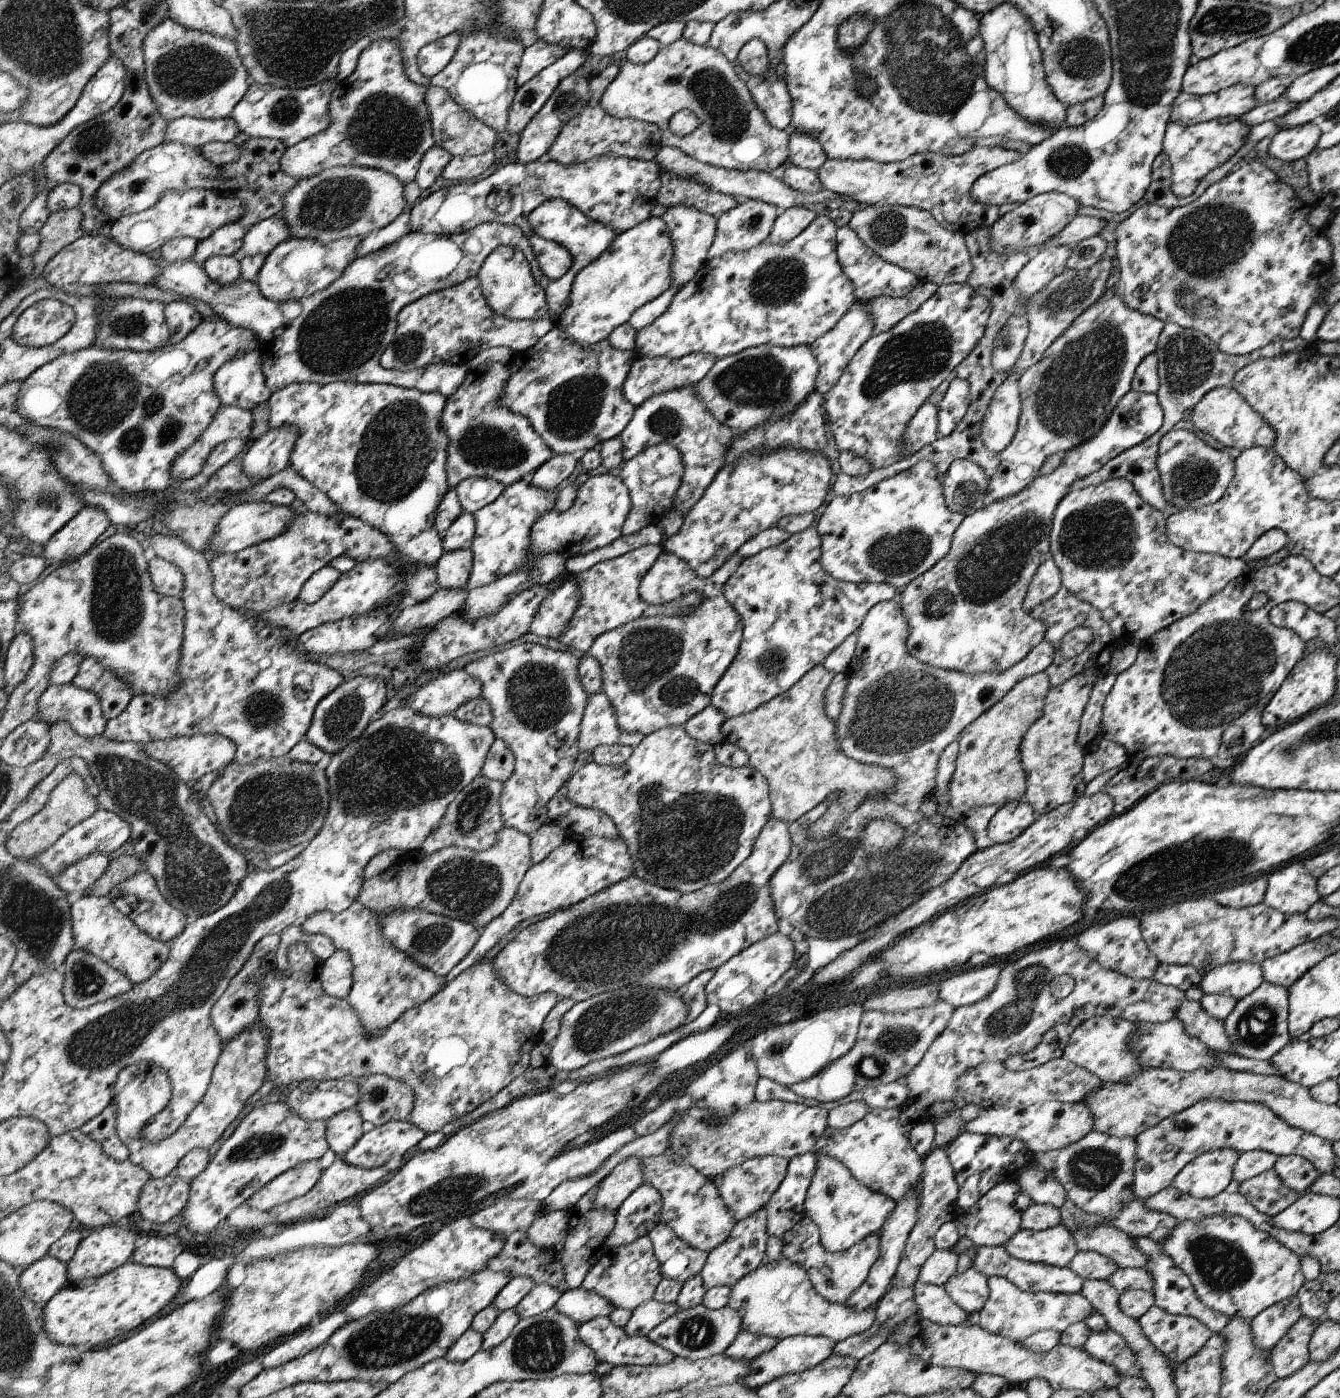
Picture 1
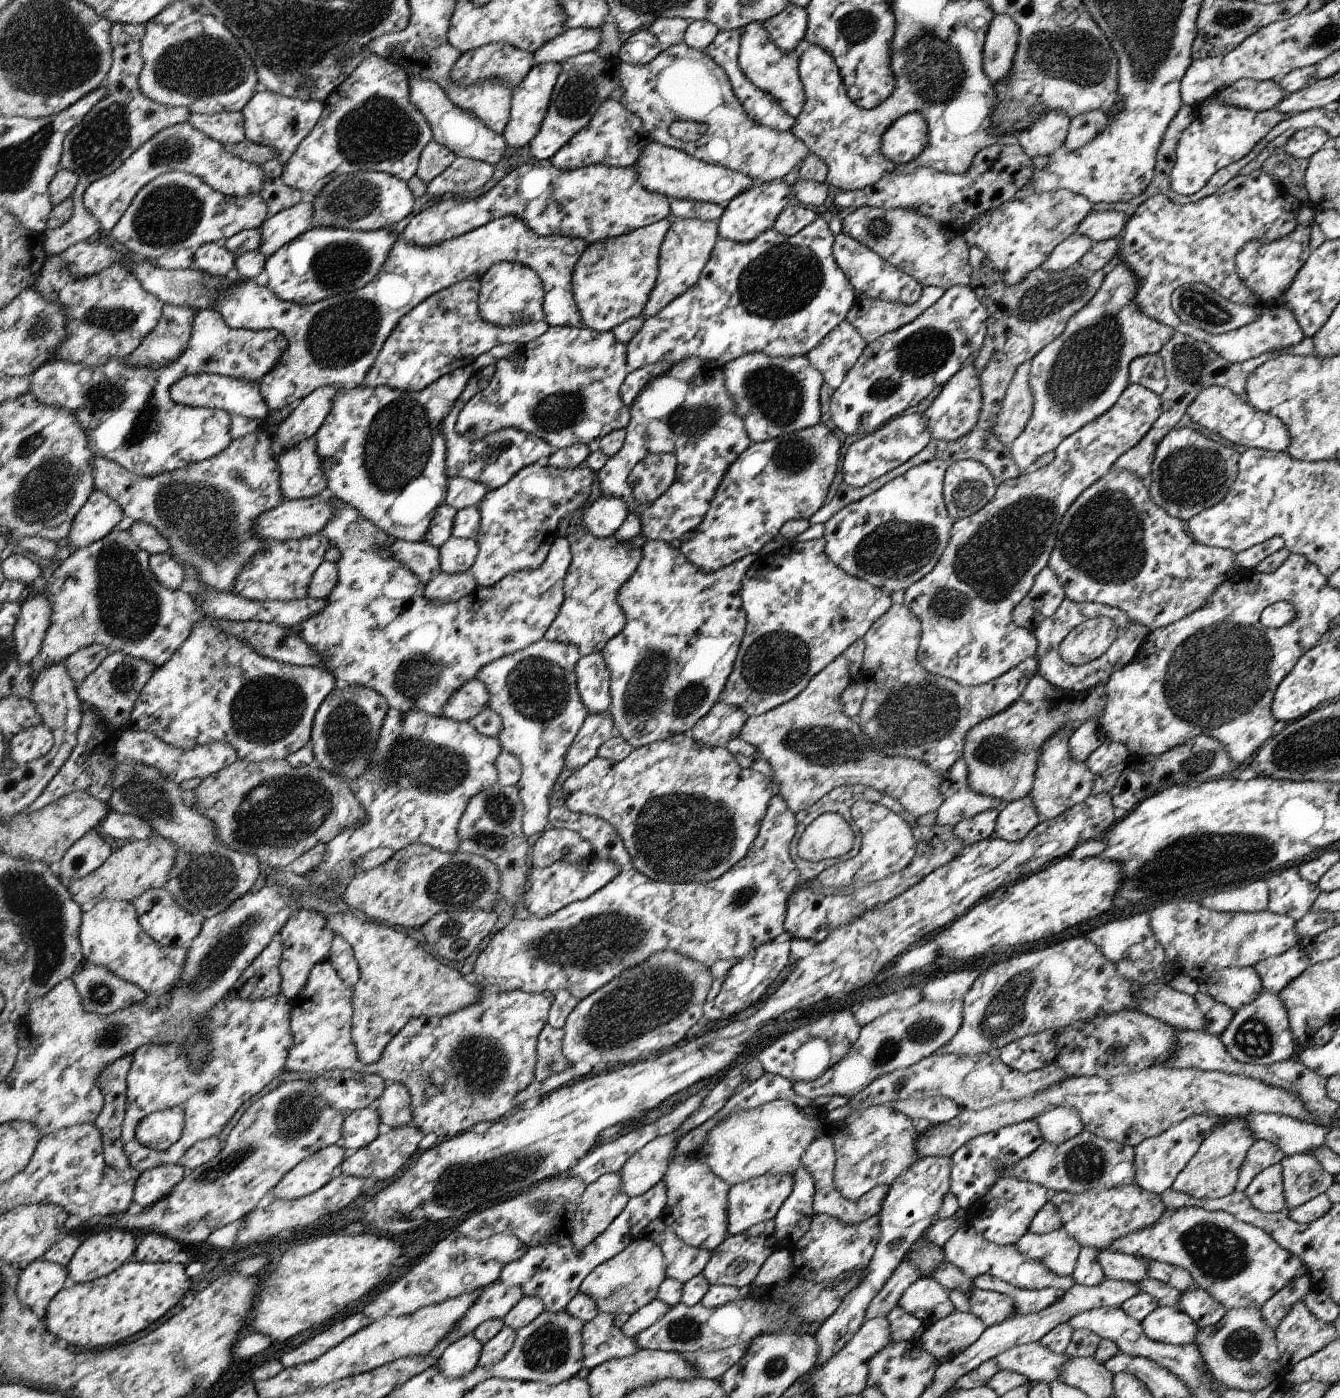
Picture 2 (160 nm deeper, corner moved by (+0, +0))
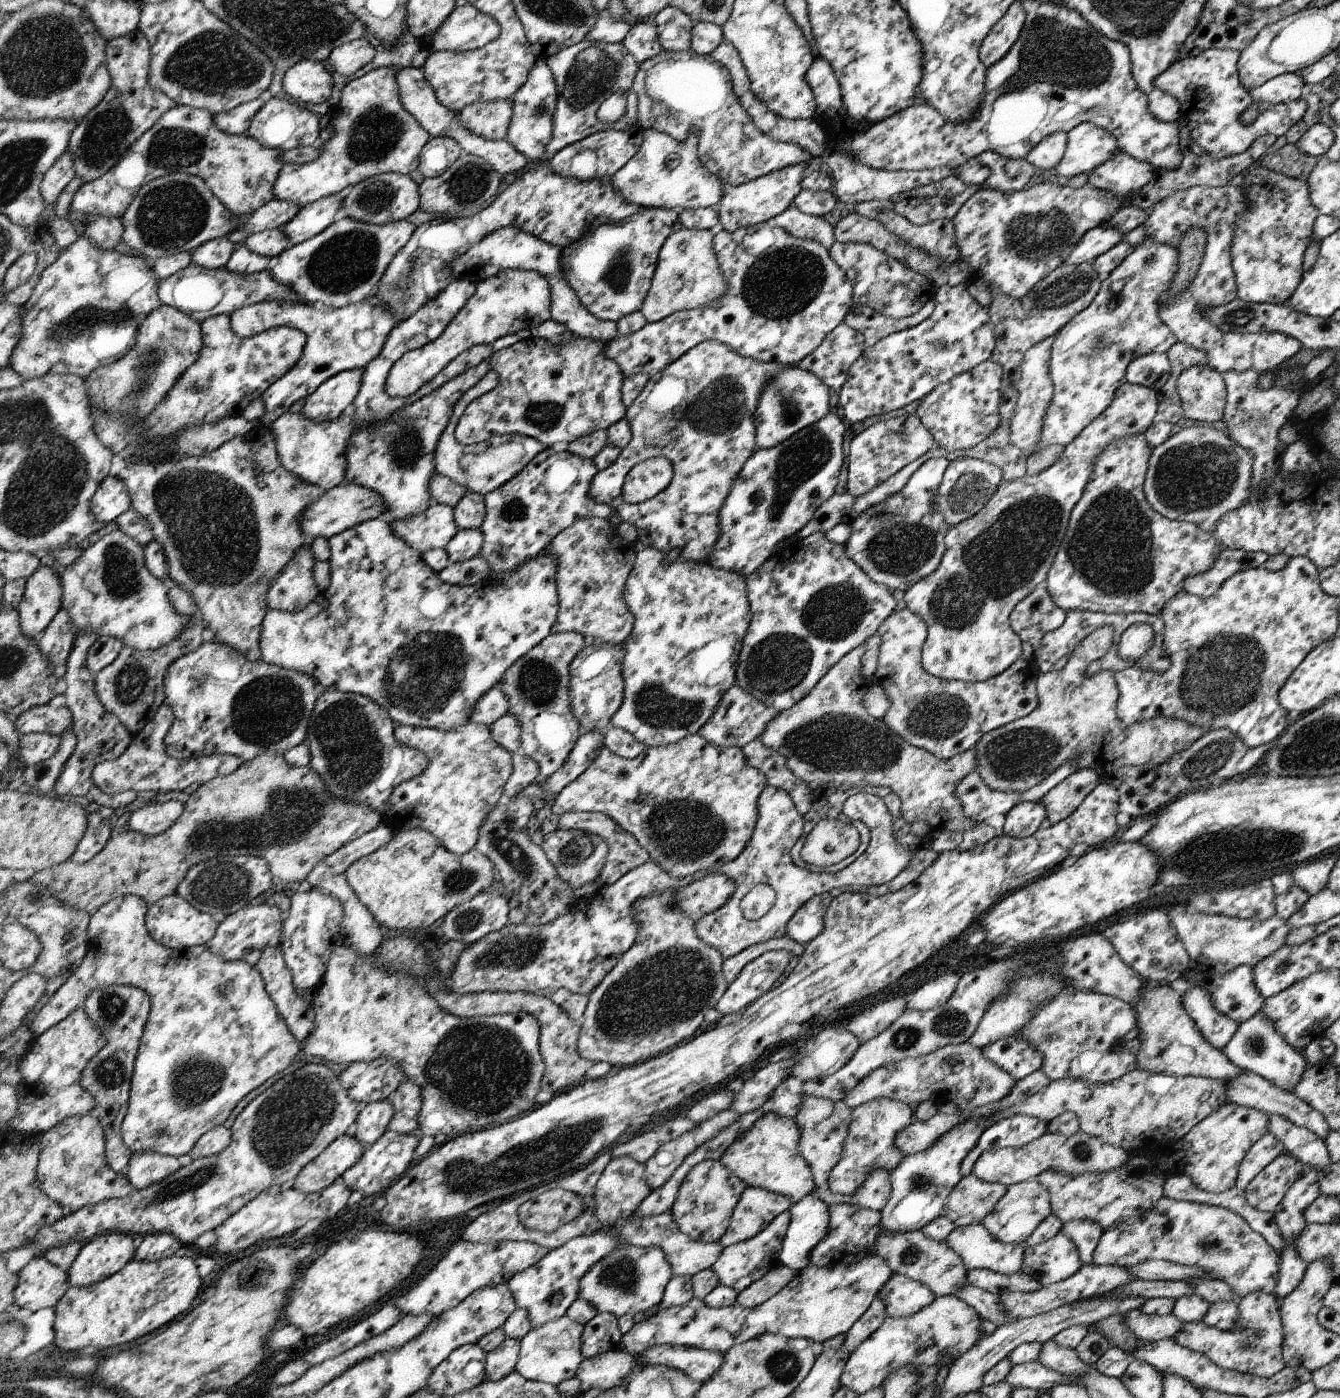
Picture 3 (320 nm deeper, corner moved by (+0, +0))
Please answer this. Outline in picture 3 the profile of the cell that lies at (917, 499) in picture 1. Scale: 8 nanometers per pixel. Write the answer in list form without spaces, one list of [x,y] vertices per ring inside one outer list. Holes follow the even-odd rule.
[[[930,456],[898,494],[872,508],[868,507],[850,523],[853,536],[844,545],[847,555],[875,583],[887,586],[890,590],[906,592],[941,564],[948,551],[945,536],[950,526],[944,515],[933,509],[933,502],[949,463],[947,458]]]

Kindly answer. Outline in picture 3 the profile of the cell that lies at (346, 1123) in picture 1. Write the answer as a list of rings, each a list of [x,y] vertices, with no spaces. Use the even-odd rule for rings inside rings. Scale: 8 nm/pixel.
[[[388,1099],[368,1103],[365,1109],[360,1112],[351,1133],[360,1142],[373,1144],[388,1132],[388,1126],[390,1126],[394,1114],[393,1103]]]

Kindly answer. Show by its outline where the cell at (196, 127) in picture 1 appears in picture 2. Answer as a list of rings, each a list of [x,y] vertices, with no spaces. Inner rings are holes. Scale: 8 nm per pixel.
[[[242,111],[201,115],[193,113],[193,125],[207,135],[221,142],[224,146],[233,146],[246,140]]]

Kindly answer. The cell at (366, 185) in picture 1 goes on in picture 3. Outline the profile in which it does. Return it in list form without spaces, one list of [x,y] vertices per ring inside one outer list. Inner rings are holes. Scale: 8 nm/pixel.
[[[382,173],[351,186],[350,190],[343,203],[341,216],[383,225],[394,220],[401,221],[418,210],[418,184],[404,174]]]

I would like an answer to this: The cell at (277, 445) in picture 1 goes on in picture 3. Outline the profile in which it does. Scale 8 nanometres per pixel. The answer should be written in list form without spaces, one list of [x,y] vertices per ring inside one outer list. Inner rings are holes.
[[[353,368],[335,374],[309,396],[302,412],[315,421],[334,420],[358,396],[363,372]]]

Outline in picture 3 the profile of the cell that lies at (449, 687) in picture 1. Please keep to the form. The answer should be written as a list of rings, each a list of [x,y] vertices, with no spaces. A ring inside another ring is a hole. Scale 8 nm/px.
[[[496,686],[480,698],[474,714],[469,718],[469,722],[486,726],[494,725],[508,714],[509,709],[510,702],[507,694],[500,686]]]

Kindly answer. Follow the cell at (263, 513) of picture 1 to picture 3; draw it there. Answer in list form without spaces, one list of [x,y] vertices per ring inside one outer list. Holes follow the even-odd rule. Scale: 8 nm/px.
[[[342,482],[331,488],[314,505],[311,505],[303,515],[301,526],[307,534],[308,541],[314,537],[323,536],[329,539],[364,521],[375,519],[389,510],[383,496],[371,488],[350,482]]]

